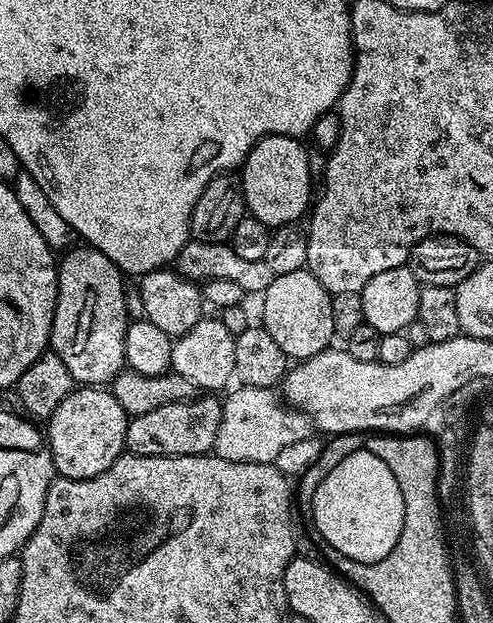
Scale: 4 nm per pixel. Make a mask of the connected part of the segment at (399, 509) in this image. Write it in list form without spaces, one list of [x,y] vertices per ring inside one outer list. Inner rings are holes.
[[[359,448],[351,454],[346,454],[335,461],[332,472],[320,480],[320,486],[311,502],[310,518],[313,529],[320,532],[320,536],[336,548],[344,556],[362,562],[379,562],[396,548],[400,540],[400,528],[404,528],[404,496],[400,496],[400,484],[396,484],[396,476],[388,469],[388,464],[380,460],[380,456],[371,450]]]

